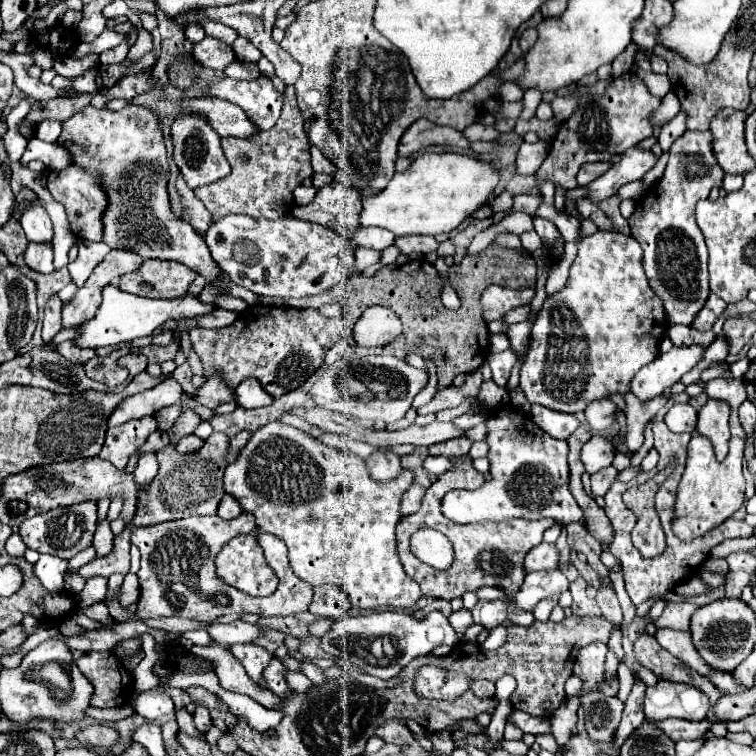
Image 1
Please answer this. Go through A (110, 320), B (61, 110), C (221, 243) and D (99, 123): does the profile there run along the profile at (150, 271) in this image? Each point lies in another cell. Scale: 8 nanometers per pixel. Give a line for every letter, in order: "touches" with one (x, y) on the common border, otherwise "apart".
A: touches (147, 296)
B: apart
C: apart
D: touches (172, 261)

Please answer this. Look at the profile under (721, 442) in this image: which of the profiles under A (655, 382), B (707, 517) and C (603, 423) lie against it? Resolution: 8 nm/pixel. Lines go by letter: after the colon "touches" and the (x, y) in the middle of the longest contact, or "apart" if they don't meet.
A: apart
B: touches (713, 447)
C: apart

